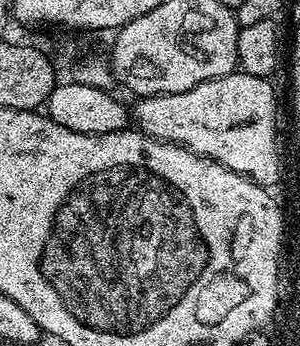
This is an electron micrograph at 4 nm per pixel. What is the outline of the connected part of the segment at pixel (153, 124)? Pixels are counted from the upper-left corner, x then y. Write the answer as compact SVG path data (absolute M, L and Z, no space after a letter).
M234 71L228 73L227 75L223 75L219 79L211 79L207 83L199 83L195 87L191 87L191 91L179 91L178 93L164 93L163 95L151 95L150 97L142 97L136 103L137 106L132 106L131 109L131 117L132 120L135 122L137 121L136 128L140 130L140 132L147 134L148 137L154 137L157 141L169 141L173 145L182 145L185 149L191 150L193 153L198 153L199 155L203 155L204 157L210 157L213 161L218 161L223 167L227 167L231 171L235 171L236 173L241 173L245 177L249 177L252 181L256 181L257 184L263 185L266 187L273 187L273 184L276 183L277 180L282 179L283 177L283 157L277 154L277 97L273 94L273 84L274 82L270 80L268 77L256 77L255 75L247 75L246 73L242 73L240 71Z

